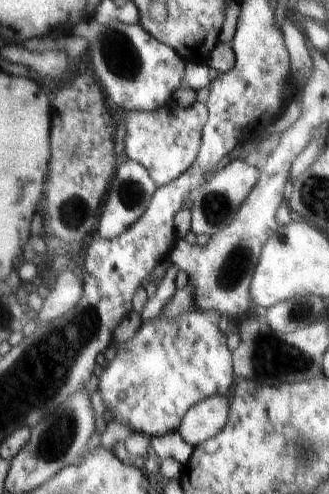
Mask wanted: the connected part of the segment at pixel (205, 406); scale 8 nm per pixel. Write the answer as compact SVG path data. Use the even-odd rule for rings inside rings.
M211 396L192 405L182 417L179 433L195 447L213 435L217 435L227 423L229 411L228 396Z

